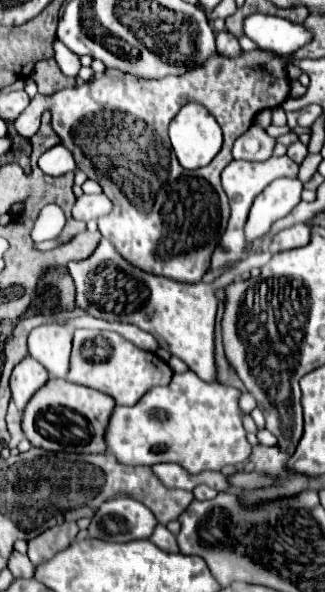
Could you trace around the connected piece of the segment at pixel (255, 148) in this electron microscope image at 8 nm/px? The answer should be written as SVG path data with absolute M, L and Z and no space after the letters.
M258 119L252 123L252 127L244 133L244 139L238 139L234 143L232 155L234 159L246 159L246 161L268 161L272 157L276 139L266 133L258 125Z

